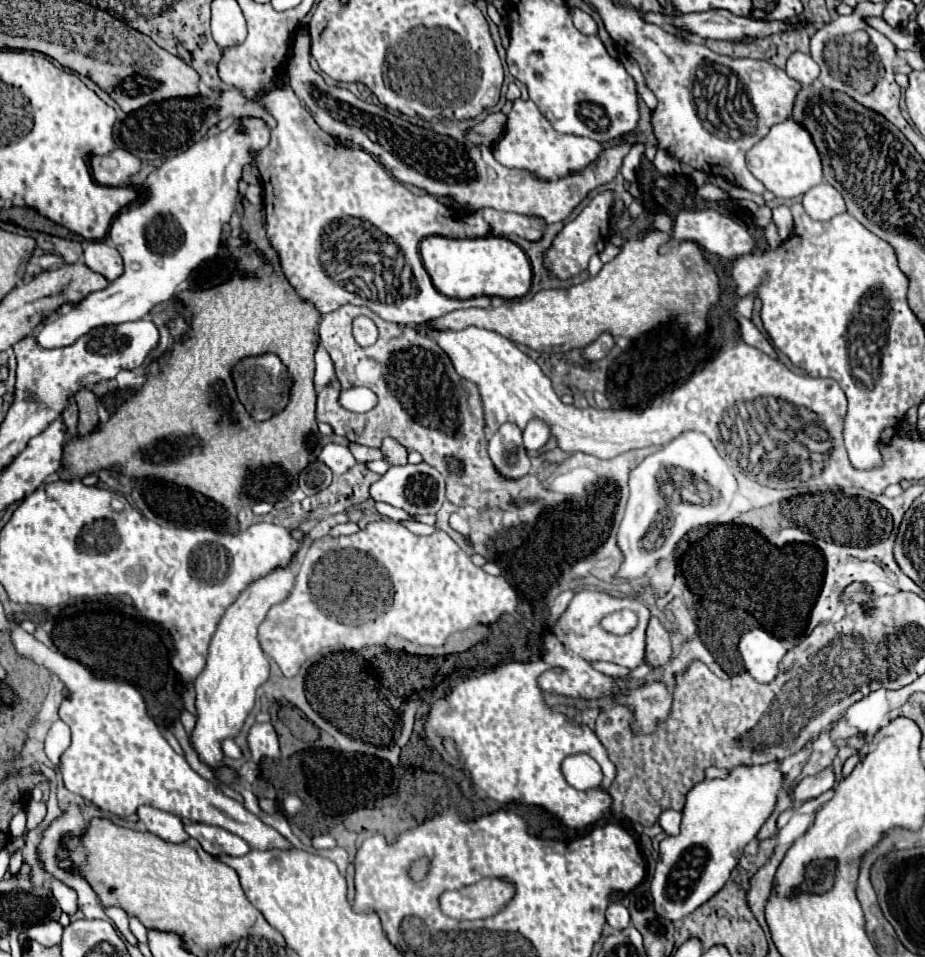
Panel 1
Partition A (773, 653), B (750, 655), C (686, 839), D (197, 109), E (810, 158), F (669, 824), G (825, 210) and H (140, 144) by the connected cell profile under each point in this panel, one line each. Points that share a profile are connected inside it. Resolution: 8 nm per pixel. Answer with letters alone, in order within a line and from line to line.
A B
C
D H
E
F
G

